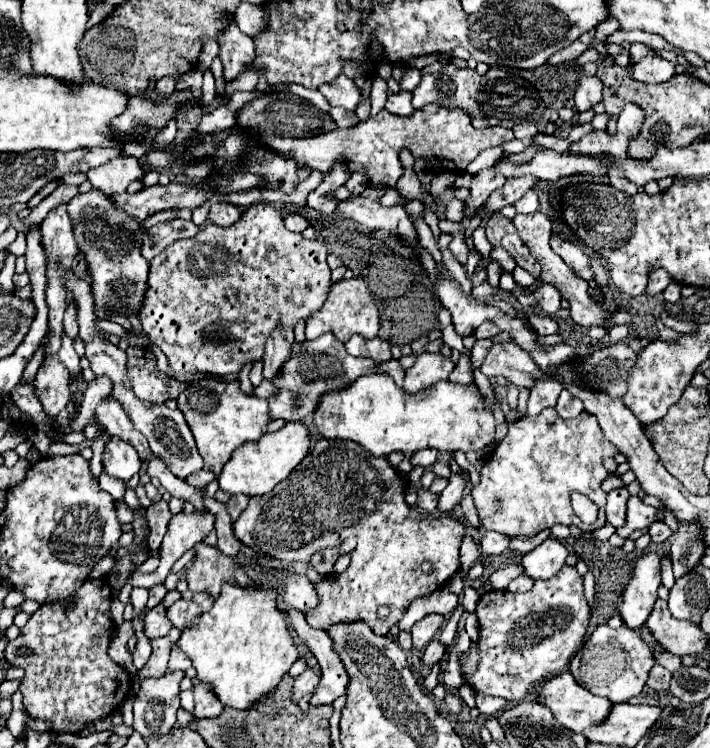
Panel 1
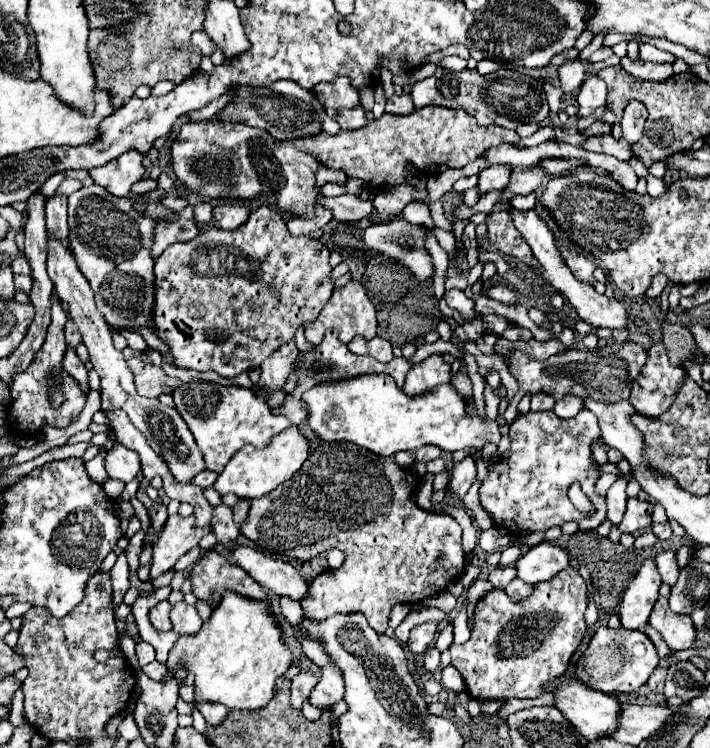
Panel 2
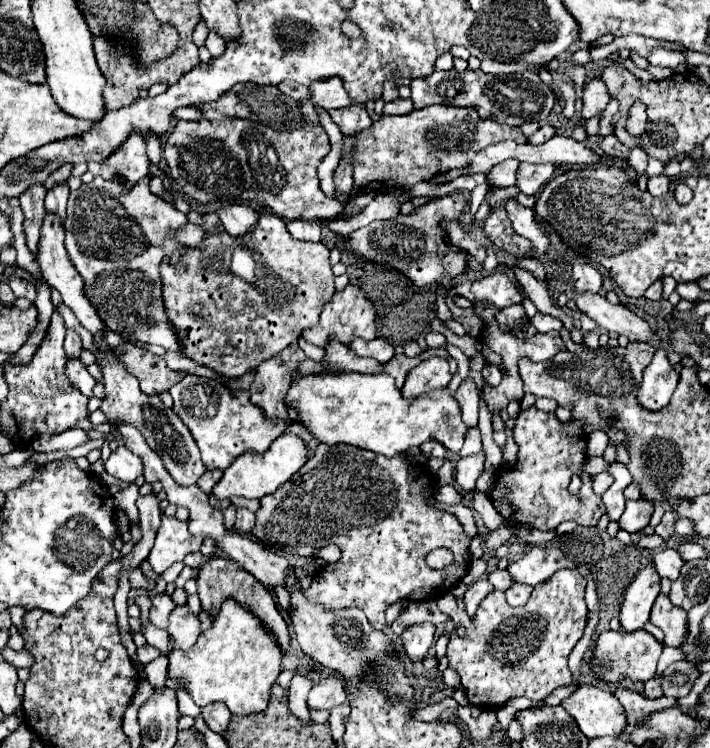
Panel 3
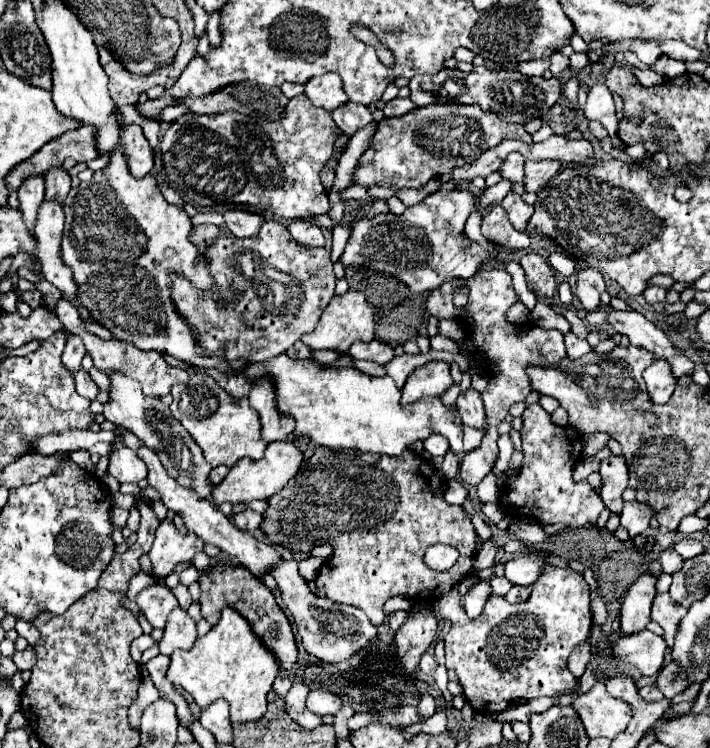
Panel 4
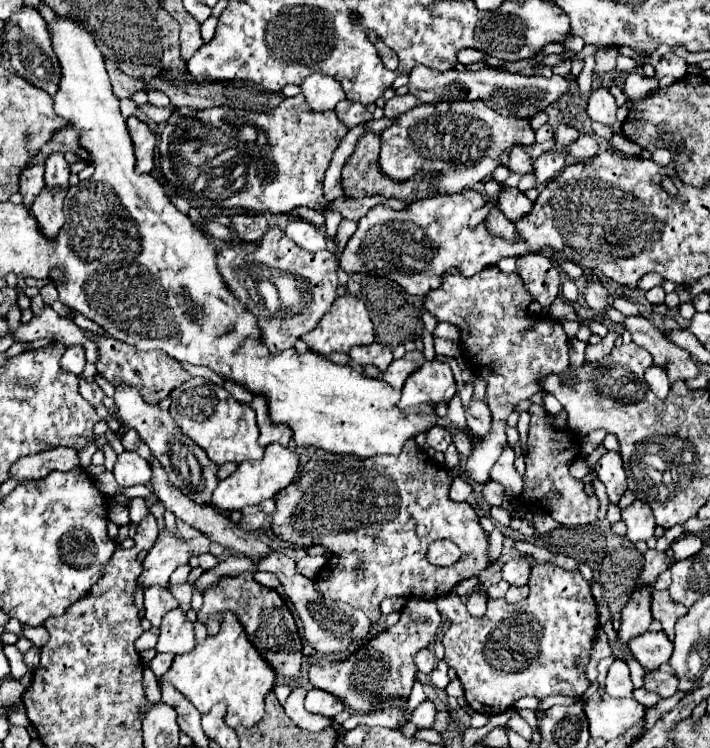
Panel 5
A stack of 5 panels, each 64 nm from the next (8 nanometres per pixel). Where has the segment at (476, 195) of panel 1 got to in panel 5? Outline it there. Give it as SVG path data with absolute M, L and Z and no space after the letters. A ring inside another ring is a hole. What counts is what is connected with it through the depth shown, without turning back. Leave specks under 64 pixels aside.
M514 146L512 148L508 168L512 172L518 172L518 174L526 174L526 172L532 170L532 156L528 156L528 152L524 152L524 146Z

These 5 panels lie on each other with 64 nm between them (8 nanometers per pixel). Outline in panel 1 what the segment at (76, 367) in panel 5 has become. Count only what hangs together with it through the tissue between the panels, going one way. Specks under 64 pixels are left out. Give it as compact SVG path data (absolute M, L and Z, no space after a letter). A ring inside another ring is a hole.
M70 304L66 308L66 314L64 314L64 332L70 340L76 340L78 338L78 328L76 328L76 308L74 304Z

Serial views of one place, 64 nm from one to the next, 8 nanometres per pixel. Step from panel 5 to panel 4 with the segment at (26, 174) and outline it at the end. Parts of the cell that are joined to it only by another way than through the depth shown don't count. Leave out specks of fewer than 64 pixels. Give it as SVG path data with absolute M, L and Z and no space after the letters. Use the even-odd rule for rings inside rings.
M28 176L28 180L24 180L24 184L18 188L18 200L20 200L20 210L24 212L24 222L28 230L34 232L36 212L44 200L44 178Z

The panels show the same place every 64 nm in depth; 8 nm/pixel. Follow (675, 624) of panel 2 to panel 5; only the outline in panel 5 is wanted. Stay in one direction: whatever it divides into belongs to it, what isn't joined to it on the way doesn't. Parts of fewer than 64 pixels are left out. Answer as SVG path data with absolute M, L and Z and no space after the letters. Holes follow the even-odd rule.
M654 590L652 592L652 616L662 624L662 630L672 638L674 636L674 624L680 616L684 616L688 610L686 606L674 602L668 594L668 590Z

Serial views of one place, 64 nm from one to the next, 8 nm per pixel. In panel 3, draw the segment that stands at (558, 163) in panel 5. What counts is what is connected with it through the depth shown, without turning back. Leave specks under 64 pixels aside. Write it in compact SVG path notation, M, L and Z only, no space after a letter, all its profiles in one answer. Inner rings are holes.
M520 164L516 186L524 194L536 194L556 172L556 164Z

